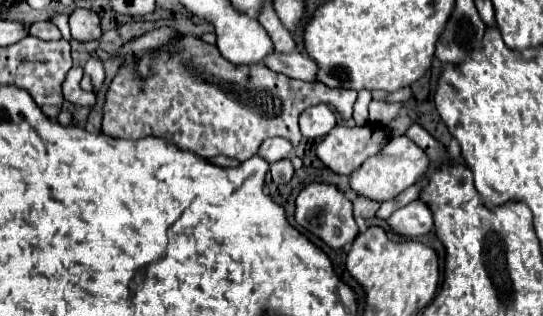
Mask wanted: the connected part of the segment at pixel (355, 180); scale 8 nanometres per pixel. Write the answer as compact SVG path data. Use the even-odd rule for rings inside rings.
M395 136L383 148L383 152L379 152L377 156L371 156L367 162L363 162L351 174L351 188L357 194L363 194L363 196L367 196L371 200L385 202L385 200L391 200L391 198L399 196L405 188L409 188L411 184L421 180L427 174L429 164L431 164L431 160L429 160L429 156L425 154L423 148L419 148L407 136Z

